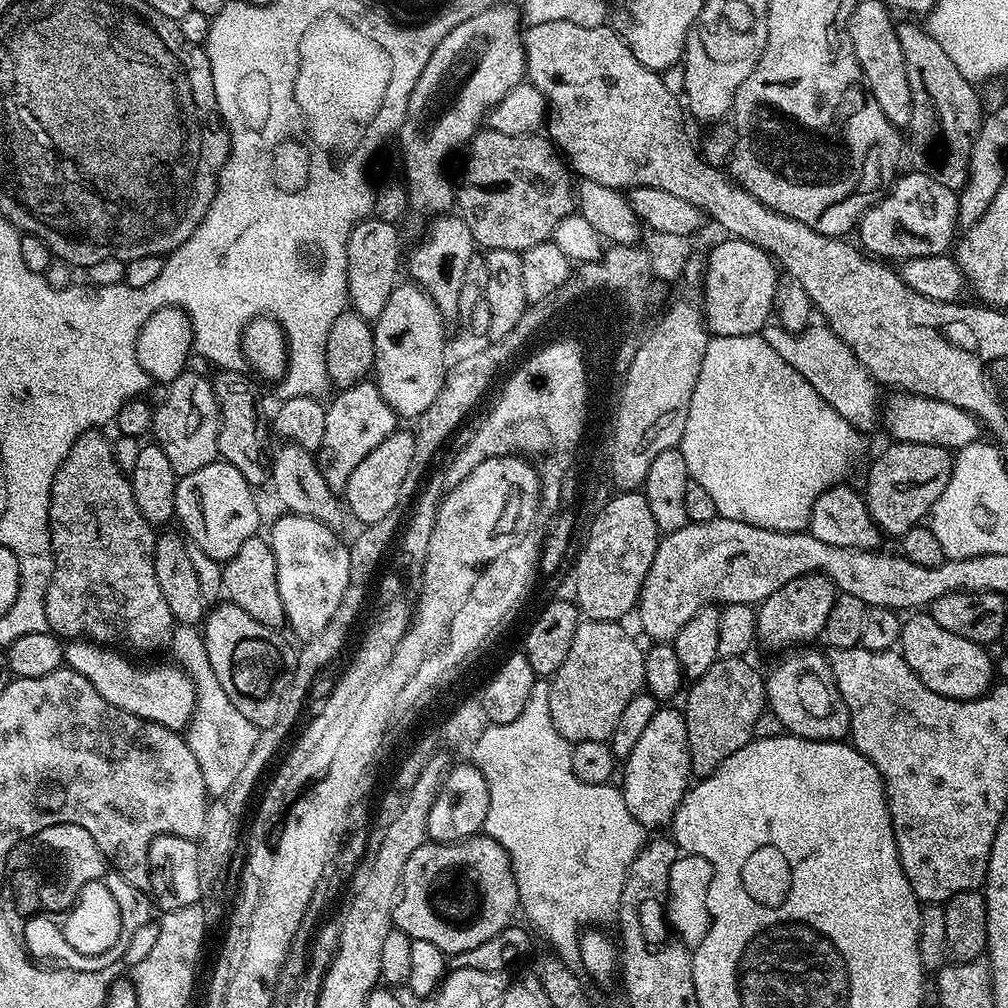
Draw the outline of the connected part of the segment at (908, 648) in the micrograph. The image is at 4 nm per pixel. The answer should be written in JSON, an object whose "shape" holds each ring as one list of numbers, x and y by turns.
{"shape":[[912,614,903,621,900,629,898,651,904,661,918,674,918,678,934,694,942,694,951,700,977,700,989,691,994,684,994,660,988,657,989,649,982,644,975,644,962,634,950,634,942,630,930,614]]}

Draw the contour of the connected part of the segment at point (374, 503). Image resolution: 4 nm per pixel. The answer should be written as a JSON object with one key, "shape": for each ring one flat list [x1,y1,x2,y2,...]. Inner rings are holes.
{"shape":[[397,430,378,442,362,462,354,468,344,491,344,500,349,510,361,521,363,525,372,524,381,520,399,507,401,488,404,477,414,462,416,453,416,438,411,431]]}

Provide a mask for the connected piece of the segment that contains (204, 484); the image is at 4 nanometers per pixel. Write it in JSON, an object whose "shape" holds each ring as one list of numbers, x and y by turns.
{"shape":[[217,458,202,466,202,470,194,470,194,474,177,479,175,519,180,520,183,535,195,547,215,560,229,560,238,554,242,542,261,531,260,508,252,492,255,492,253,485,248,484,232,464]]}

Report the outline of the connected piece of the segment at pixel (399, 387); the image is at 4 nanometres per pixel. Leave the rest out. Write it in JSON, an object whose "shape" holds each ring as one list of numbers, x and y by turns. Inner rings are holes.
{"shape":[[415,282,397,283,390,302,372,324,374,334,374,383,382,398,396,411,397,417,418,418,430,410,430,402,442,390,446,369,444,362,444,327,446,321,438,306]]}

